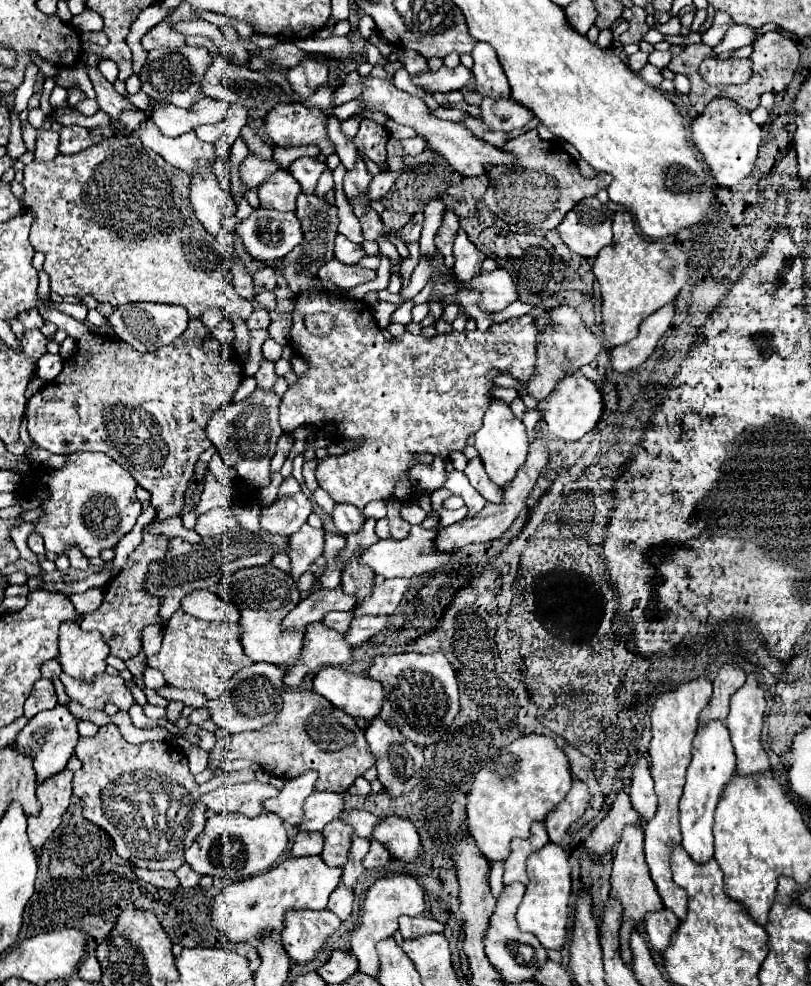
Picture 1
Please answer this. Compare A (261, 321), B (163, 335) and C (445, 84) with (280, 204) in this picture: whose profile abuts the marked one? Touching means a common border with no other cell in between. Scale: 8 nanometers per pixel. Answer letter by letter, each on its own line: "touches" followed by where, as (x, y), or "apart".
A: apart
B: apart
C: apart

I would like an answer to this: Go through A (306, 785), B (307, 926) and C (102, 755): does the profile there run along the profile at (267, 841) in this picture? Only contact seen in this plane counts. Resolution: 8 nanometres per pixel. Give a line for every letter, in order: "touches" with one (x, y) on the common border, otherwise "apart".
A: touches (278, 816)
B: apart
C: touches (193, 841)

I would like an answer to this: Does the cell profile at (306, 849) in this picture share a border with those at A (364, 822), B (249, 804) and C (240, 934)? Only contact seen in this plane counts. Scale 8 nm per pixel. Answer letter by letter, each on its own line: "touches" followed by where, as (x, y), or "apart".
A: apart
B: apart
C: touches (305, 856)

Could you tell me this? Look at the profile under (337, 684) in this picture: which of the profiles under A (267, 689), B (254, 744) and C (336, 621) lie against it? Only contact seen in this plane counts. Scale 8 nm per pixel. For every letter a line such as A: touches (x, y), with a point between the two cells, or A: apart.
A: apart
B: touches (333, 704)
C: apart

